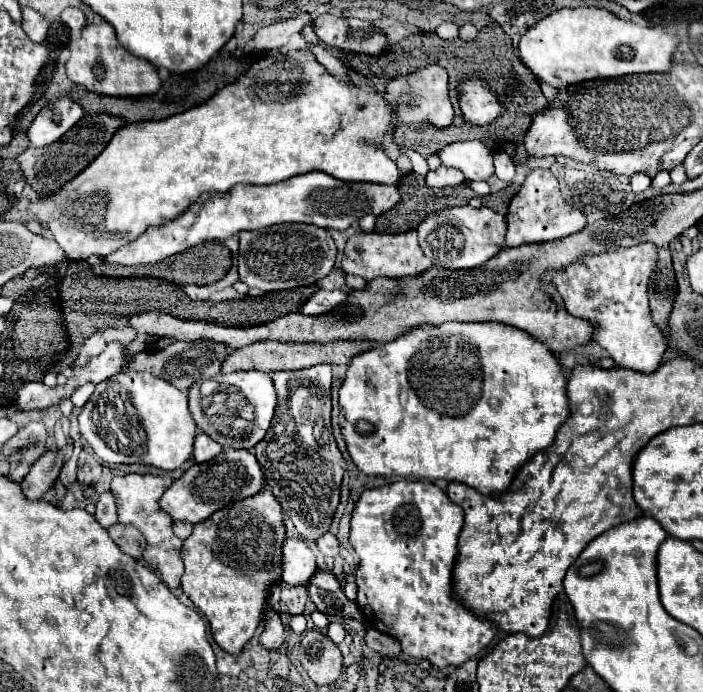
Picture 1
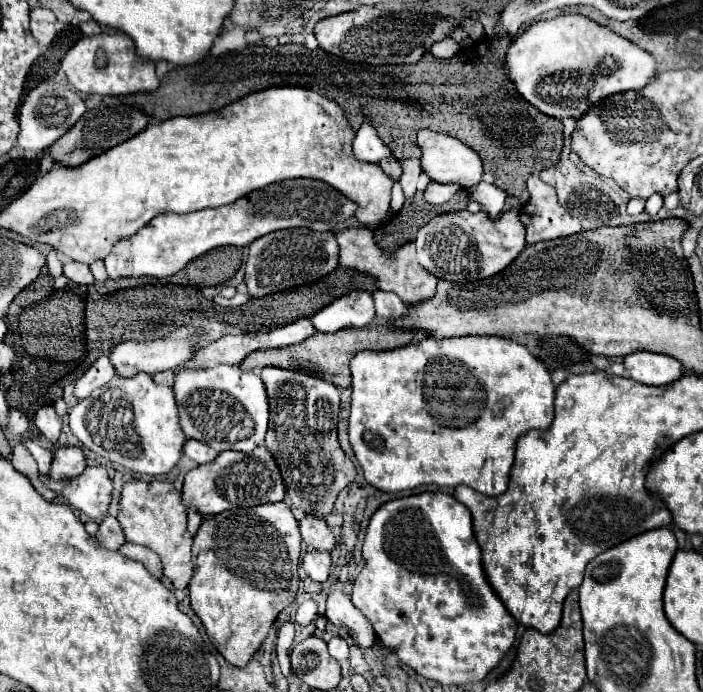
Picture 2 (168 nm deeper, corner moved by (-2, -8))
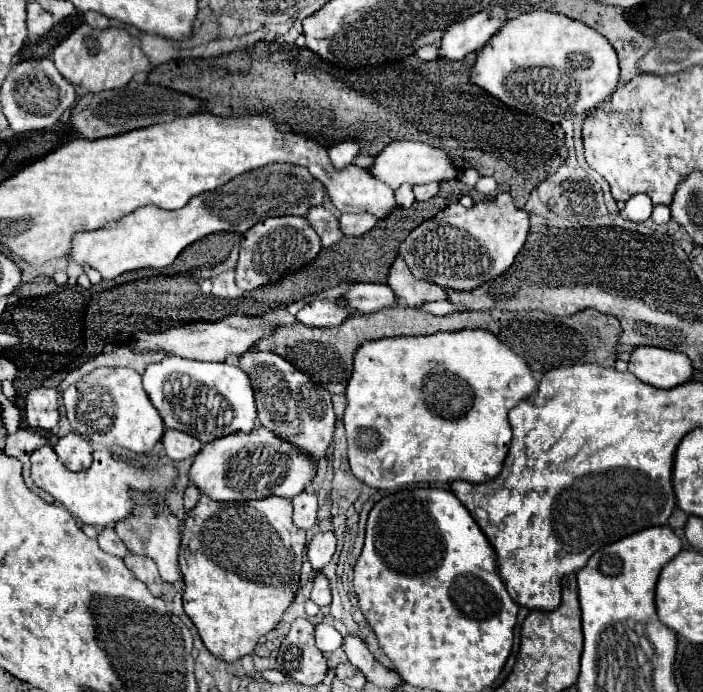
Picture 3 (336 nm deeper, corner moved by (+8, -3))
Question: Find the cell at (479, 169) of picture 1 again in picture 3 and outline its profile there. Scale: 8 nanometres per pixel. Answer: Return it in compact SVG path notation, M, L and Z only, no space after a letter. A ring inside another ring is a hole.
M394 141L386 145L382 153L374 157L374 163L368 167L368 171L370 175L374 175L376 179L380 179L392 189L398 189L402 183L420 185L420 183L432 183L432 181L448 181L458 175L458 171L454 169L446 153L442 153L442 149L434 149L432 145L426 145L420 141Z

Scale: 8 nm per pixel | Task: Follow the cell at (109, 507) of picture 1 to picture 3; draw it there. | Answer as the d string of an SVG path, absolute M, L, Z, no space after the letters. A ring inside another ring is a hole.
M110 527L104 529L104 531L100 531L100 535L98 535L98 543L100 543L100 547L102 547L106 553L116 555L116 557L120 557L120 559L124 559L126 553L128 553L128 549L122 545L120 537L116 535L116 531L110 529Z

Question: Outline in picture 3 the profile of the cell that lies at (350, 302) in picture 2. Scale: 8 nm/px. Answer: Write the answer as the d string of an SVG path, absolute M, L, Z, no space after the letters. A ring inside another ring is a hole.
M358 283L344 297L356 313L374 313L398 305L398 297L388 283Z

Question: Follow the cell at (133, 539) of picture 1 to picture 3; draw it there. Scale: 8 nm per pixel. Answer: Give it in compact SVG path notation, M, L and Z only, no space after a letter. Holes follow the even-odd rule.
M128 553L124 563L142 583L146 583L146 587L150 589L150 593L154 597L162 597L162 579L158 575L158 569L156 569L154 561L150 561L146 557L134 557L132 553Z

